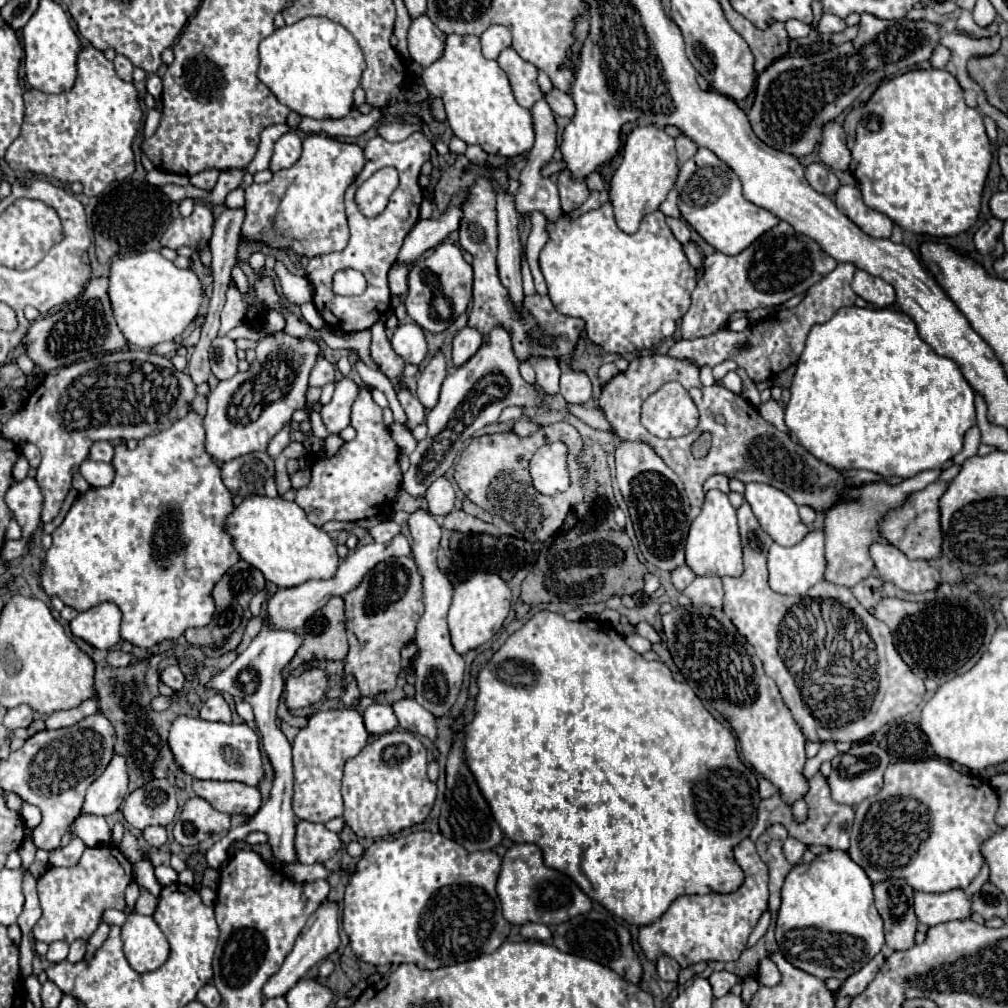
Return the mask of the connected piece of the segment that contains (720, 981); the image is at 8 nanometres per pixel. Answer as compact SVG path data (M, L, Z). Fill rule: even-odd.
M715 971L715 973L711 973L711 977L709 977L709 983L711 983L711 987L713 987L713 995L715 995L715 997L727 995L737 981L739 981L739 977L733 975L733 973L727 973L727 971Z

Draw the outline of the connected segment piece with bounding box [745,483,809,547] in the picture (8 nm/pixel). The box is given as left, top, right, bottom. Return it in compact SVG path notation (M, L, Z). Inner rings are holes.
M747 483L745 501L749 503L763 531L775 543L791 547L797 545L805 537L805 533L809 533L809 527L799 519L793 499L779 489L763 483Z

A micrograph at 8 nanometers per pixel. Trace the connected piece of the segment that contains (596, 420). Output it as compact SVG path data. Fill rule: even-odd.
M567 403L567 411L569 411L571 415L575 415L577 419L581 419L585 425L615 435L613 429L611 429L611 423L607 421L607 417L605 417L605 413L603 413L601 409L587 409L585 405L573 405L573 403Z

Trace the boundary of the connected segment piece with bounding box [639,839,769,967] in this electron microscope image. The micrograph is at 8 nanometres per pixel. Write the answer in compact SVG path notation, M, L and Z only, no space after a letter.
M743 839L733 849L737 865L743 869L745 879L739 889L731 893L707 893L707 895L681 895L671 907L651 925L641 927L639 945L647 959L657 961L659 955L669 955L679 961L681 967L689 967L699 961L735 961L747 947L749 933L755 929L761 913L767 909L767 865L759 859L755 843Z

